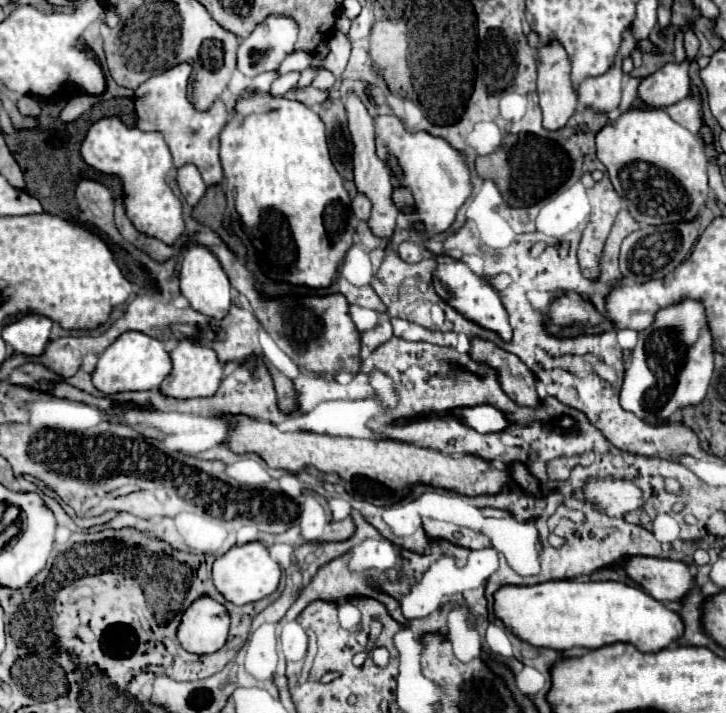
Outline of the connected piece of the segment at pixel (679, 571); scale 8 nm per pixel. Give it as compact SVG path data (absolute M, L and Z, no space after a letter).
M632 556L632 560L624 560L622 568L636 584L640 584L652 598L660 602L680 602L692 586L692 574L688 566L678 560L652 560L650 556Z

